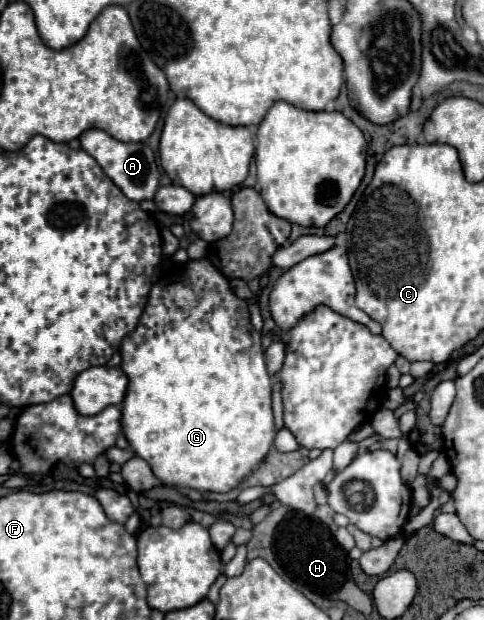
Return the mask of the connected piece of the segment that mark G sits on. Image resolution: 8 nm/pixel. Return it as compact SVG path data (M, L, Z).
M190 260L186 264L186 278L168 286L160 286L154 284L146 302L146 308L138 320L138 326L134 328L134 332L130 332L120 346L120 356L122 356L122 364L120 368L124 370L124 374L128 376L128 390L122 402L122 432L128 440L128 444L132 446L132 450L144 458L154 476L168 484L168 486L186 486L186 488L194 488L194 490L210 490L210 492L228 492L232 488L238 486L238 482L242 478L248 476L248 472L264 460L264 456L268 454L272 442L274 442L274 434L276 434L276 426L274 426L274 416L272 416L272 378L268 376L266 370L266 362L264 362L264 350L260 346L260 336L254 336L254 326L250 322L250 308L248 302L238 298L230 284L228 278L208 262L208 260Z

